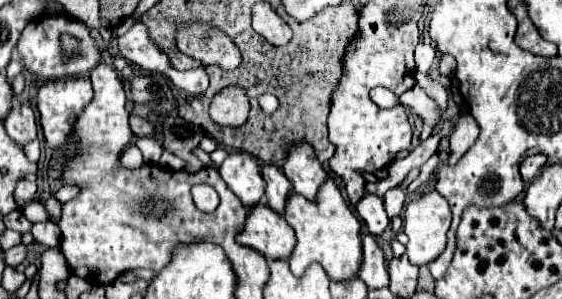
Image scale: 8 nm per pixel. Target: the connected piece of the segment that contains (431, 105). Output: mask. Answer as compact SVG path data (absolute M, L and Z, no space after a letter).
M419 86L405 92L401 96L401 104L407 106L411 112L415 112L423 120L423 124L437 124L441 118L441 110L437 102L431 96L427 96L425 90Z

